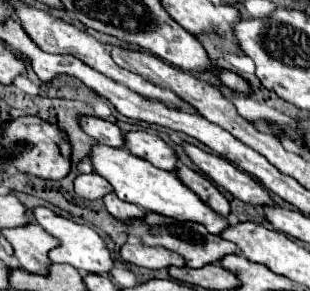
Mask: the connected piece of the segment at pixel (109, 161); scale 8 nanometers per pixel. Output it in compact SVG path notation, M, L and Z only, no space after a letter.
M96 145L96 147L92 147L90 161L94 165L94 171L98 175L102 175L114 187L114 193L122 201L140 205L146 211L154 211L154 213L160 213L164 217L172 217L172 219L178 219L178 221L200 223L212 235L220 235L222 231L226 231L226 227L230 227L228 219L220 217L202 199L198 199L198 195L194 195L194 191L190 191L178 179L176 173L158 169L152 163L148 163L148 161L132 155L128 149L114 149L114 147L106 147L106 145Z

